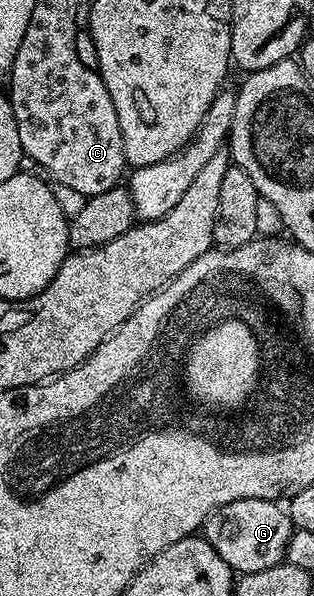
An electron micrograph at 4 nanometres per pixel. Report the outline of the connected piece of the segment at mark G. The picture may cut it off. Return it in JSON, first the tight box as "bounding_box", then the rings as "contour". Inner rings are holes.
{"bounding_box":[203,499,294,575],"contour":[[[235,499],[235,503],[219,507],[206,519],[203,536],[215,551],[219,551],[223,563],[231,566],[234,574],[240,575],[280,565],[285,560],[287,543],[294,528],[288,512],[276,501]]]}

